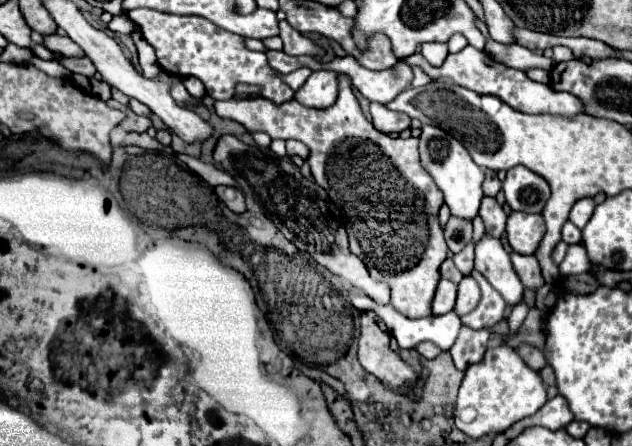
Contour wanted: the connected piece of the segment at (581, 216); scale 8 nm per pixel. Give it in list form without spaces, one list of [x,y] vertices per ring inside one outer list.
[[[582,198],[580,202],[576,202],[576,204],[572,206],[572,212],[570,212],[572,224],[578,226],[578,228],[584,228],[584,226],[588,224],[592,212],[594,212],[594,206],[596,206],[596,204],[594,204],[592,198]]]

